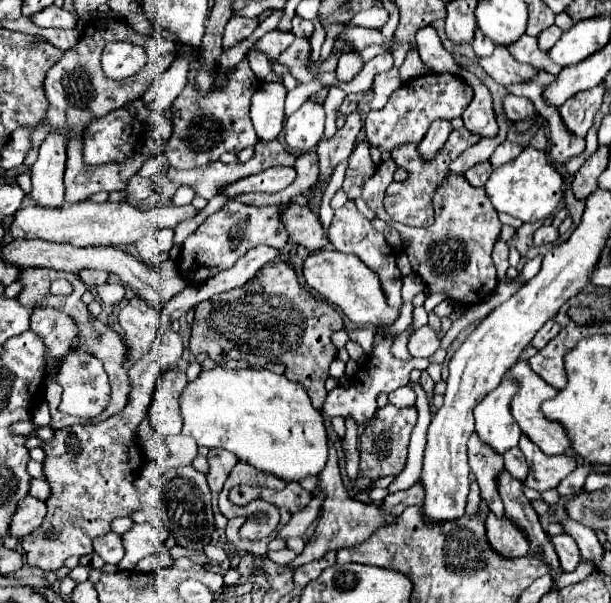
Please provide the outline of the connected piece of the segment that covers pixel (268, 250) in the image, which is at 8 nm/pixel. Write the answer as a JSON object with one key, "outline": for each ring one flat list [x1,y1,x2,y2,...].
{"outline":[[254,247,232,269,218,273,204,285,188,285,182,293,174,295,168,303,164,303,164,309,160,311,160,327,156,339,152,341,150,353,128,371,128,381,132,385,132,389,128,391,128,405,120,413,108,417,106,421,70,425,60,431,54,431,52,441,42,441,40,447,46,453,44,475,52,493,46,501,48,515,44,517,44,523,22,539,28,565,40,567,44,571,60,569,68,557,82,557,92,553,92,541,110,531,112,519,126,517,132,511,140,509,140,499,132,481,138,477,144,455,136,447,134,437,136,427,146,417,146,411,152,403,156,379,162,373,176,369,176,363,184,351,182,337,170,329,172,319,178,319,200,301,206,301,218,293,244,285,244,281,250,281,264,265,268,265,278,255,280,249,276,247]]}

